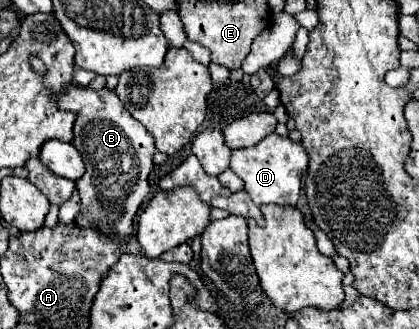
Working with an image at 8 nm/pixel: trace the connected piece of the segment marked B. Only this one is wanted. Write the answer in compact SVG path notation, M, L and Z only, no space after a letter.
M70 86L58 104L62 110L78 108L72 146L82 154L86 164L84 176L76 180L76 190L82 204L88 206L76 216L74 222L80 228L94 228L102 234L116 236L116 240L126 240L132 236L132 220L140 204L150 194L148 176L154 168L154 138L130 116L118 96L108 88L88 90Z

